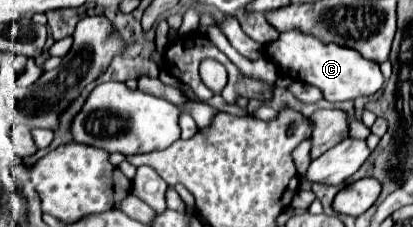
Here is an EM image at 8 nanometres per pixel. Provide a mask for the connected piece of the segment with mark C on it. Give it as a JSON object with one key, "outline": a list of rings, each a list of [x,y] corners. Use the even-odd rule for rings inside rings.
{"outline":[[[299,29],[279,33],[277,41],[263,45],[263,55],[279,69],[279,73],[295,81],[319,87],[325,93],[325,99],[331,103],[351,101],[361,95],[373,95],[383,87],[383,73],[379,69],[379,63],[363,59],[363,55],[359,55],[359,51],[355,49],[339,47],[337,43],[323,43]]]}

